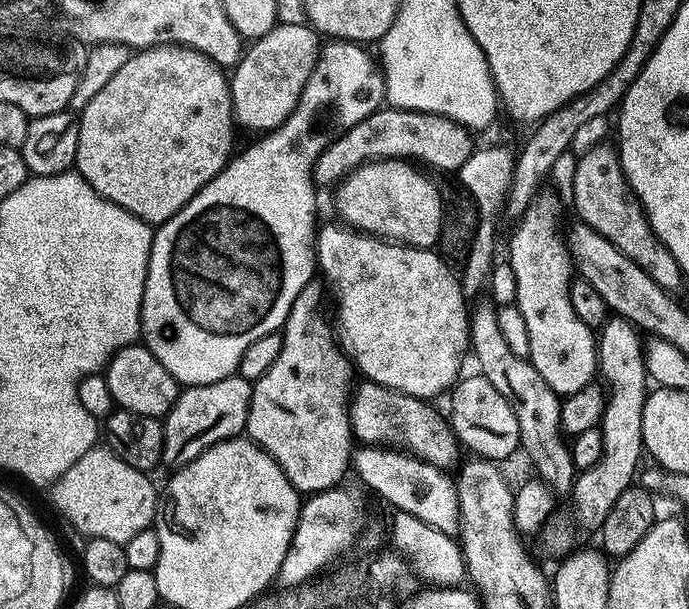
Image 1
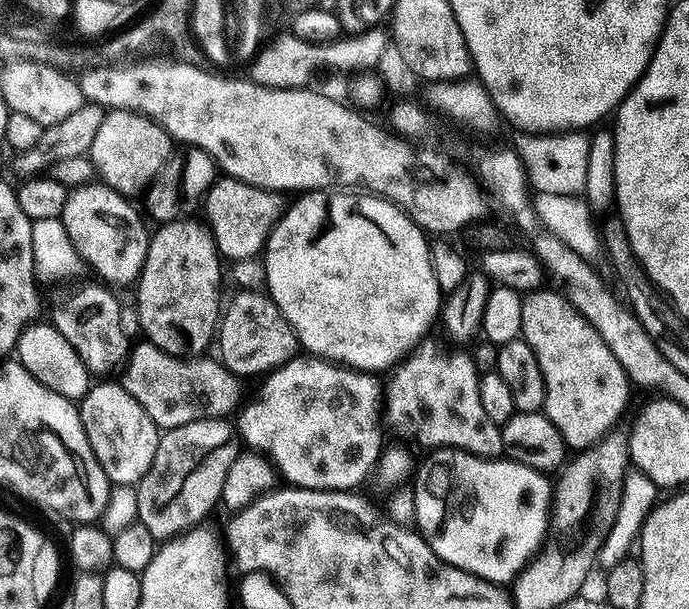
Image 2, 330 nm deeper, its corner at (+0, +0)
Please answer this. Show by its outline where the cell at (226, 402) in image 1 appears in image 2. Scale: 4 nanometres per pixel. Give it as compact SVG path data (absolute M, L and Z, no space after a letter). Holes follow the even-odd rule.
M205 416L201 420L186 422L177 428L167 429L158 442L150 470L135 485L137 492L137 517L157 541L163 542L201 523L202 519L224 494L224 483L230 466L242 451L242 440L231 419L223 416Z

